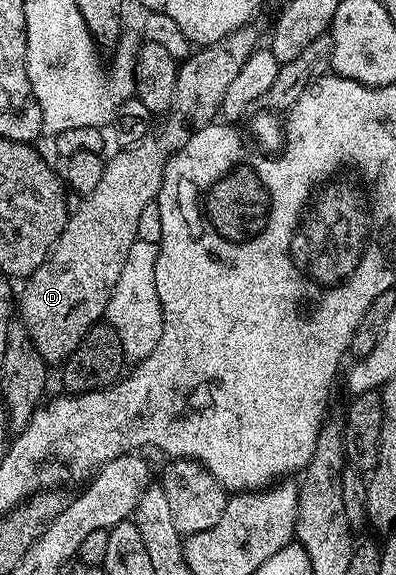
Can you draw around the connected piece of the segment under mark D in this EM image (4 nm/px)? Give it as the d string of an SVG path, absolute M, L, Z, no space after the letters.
M248 24L237 28L233 32L229 32L229 36L225 36L221 40L217 40L213 44L196 49L191 57L186 59L179 66L179 75L177 76L177 88L173 92L173 104L168 108L166 114L162 115L152 125L149 132L145 132L145 136L141 136L141 140L132 146L124 146L116 149L116 154L112 158L108 157L103 163L103 171L101 172L101 180L97 183L97 188L93 188L93 192L89 192L82 199L83 202L79 207L70 211L65 228L61 232L61 236L55 242L55 247L51 249L51 254L48 258L39 265L34 272L29 275L22 283L23 295L18 295L17 298L17 314L21 319L23 326L29 332L29 336L33 340L33 344L37 348L37 352L43 357L44 362L48 364L62 364L66 362L67 357L74 352L77 344L81 344L81 340L85 336L85 332L89 332L89 328L95 325L106 315L107 305L111 299L113 288L117 284L117 280L121 280L121 268L125 268L125 260L129 256L129 248L133 248L133 244L137 240L137 220L141 220L141 212L150 202L156 201L159 196L159 189L163 183L163 173L165 172L165 164L169 164L169 160L176 154L193 135L206 126L212 125L220 117L219 109L221 108L221 100L225 100L225 92L229 89L229 84L237 76L237 72L241 72L241 67L244 66L245 60L249 60L249 56L260 45L259 30L255 24Z

